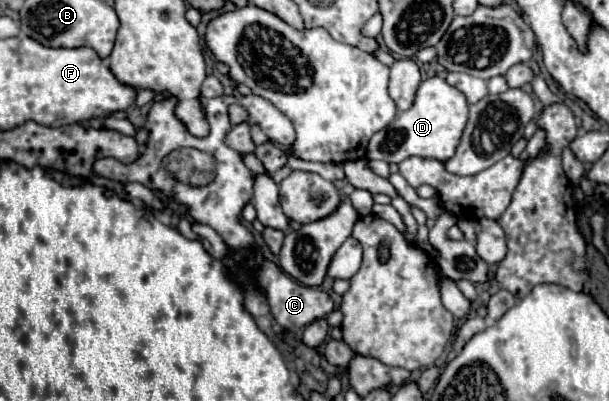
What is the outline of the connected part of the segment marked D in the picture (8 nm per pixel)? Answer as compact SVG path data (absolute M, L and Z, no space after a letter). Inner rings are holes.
M430 77L420 83L414 105L408 111L398 113L386 129L378 131L370 139L366 149L366 159L400 163L416 155L416 157L448 161L458 147L466 121L468 121L468 103L464 93L448 85L442 77Z

